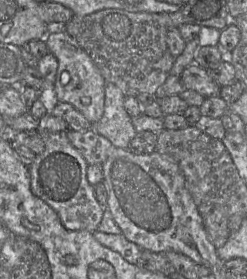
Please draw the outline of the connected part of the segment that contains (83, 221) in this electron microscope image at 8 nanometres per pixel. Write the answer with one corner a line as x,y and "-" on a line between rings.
47,113
39,119
37,130
44,137
45,149
29,166
32,193
54,209
66,229
95,232
104,211
95,197
94,187
87,180
89,164
67,137
67,123

